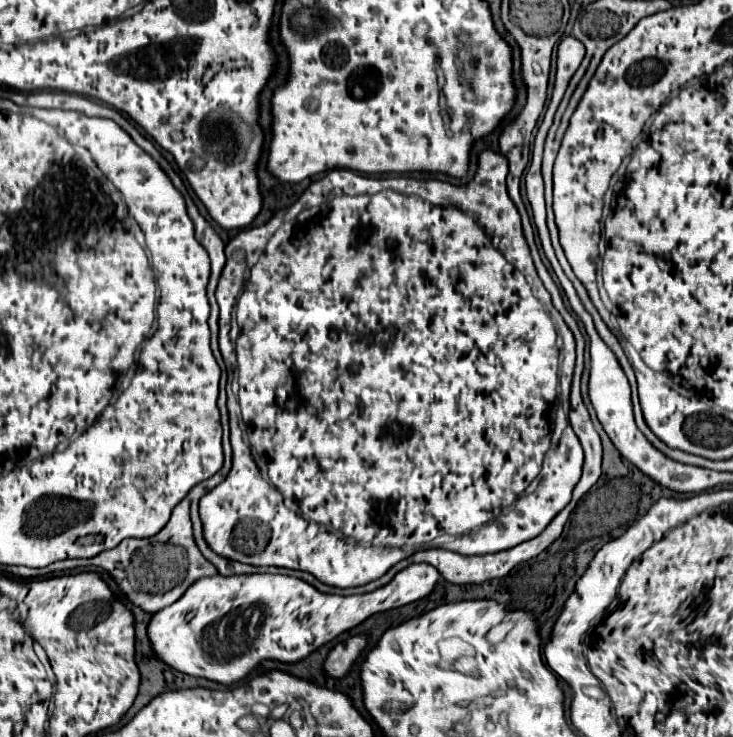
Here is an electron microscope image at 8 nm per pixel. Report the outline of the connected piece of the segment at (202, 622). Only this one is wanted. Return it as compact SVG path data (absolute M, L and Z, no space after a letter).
M411 564L395 578L361 596L323 594L311 584L279 574L233 574L197 580L177 602L153 614L149 638L155 654L171 668L219 684L245 678L259 662L297 662L341 632L377 612L405 606L429 596L441 580L439 570Z

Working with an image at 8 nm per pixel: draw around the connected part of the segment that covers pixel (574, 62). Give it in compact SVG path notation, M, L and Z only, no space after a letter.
M567 36L561 40L559 44L559 50L557 50L557 74L555 74L555 90L553 90L553 96L551 96L551 102L549 102L546 112L543 116L543 122L539 126L539 132L537 132L537 138L545 138L547 136L547 130L550 129L555 110L567 90L567 84L571 80L571 76L575 74L575 70L579 68L581 60L585 56L585 50L583 50L583 42L579 42L575 36Z

